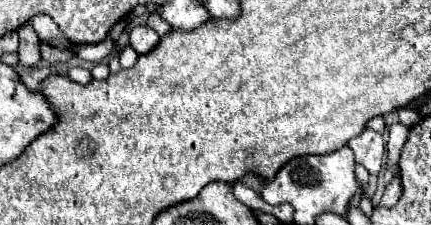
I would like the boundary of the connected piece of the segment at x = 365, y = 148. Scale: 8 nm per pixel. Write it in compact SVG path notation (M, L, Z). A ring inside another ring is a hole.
M365 128L357 138L351 138L349 148L355 152L357 162L363 164L369 174L373 176L379 174L385 156L385 144L381 134L377 134L371 128Z

